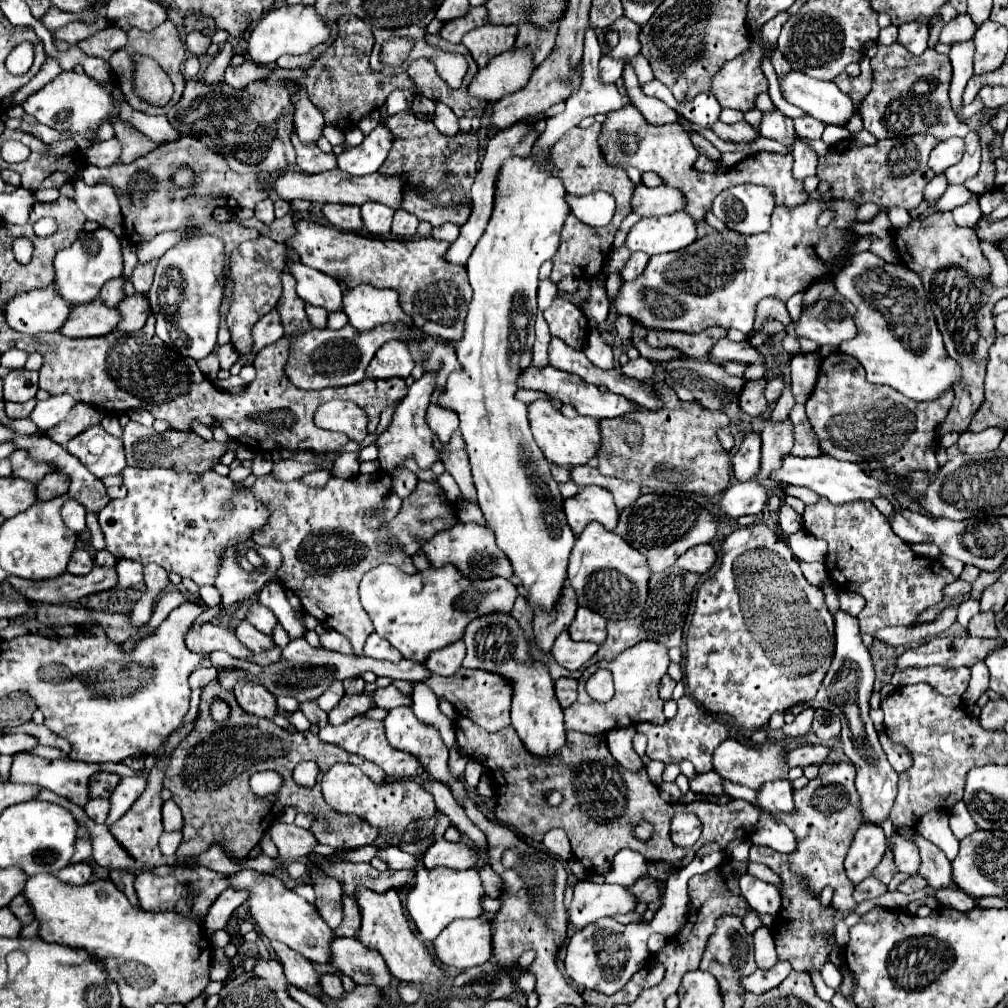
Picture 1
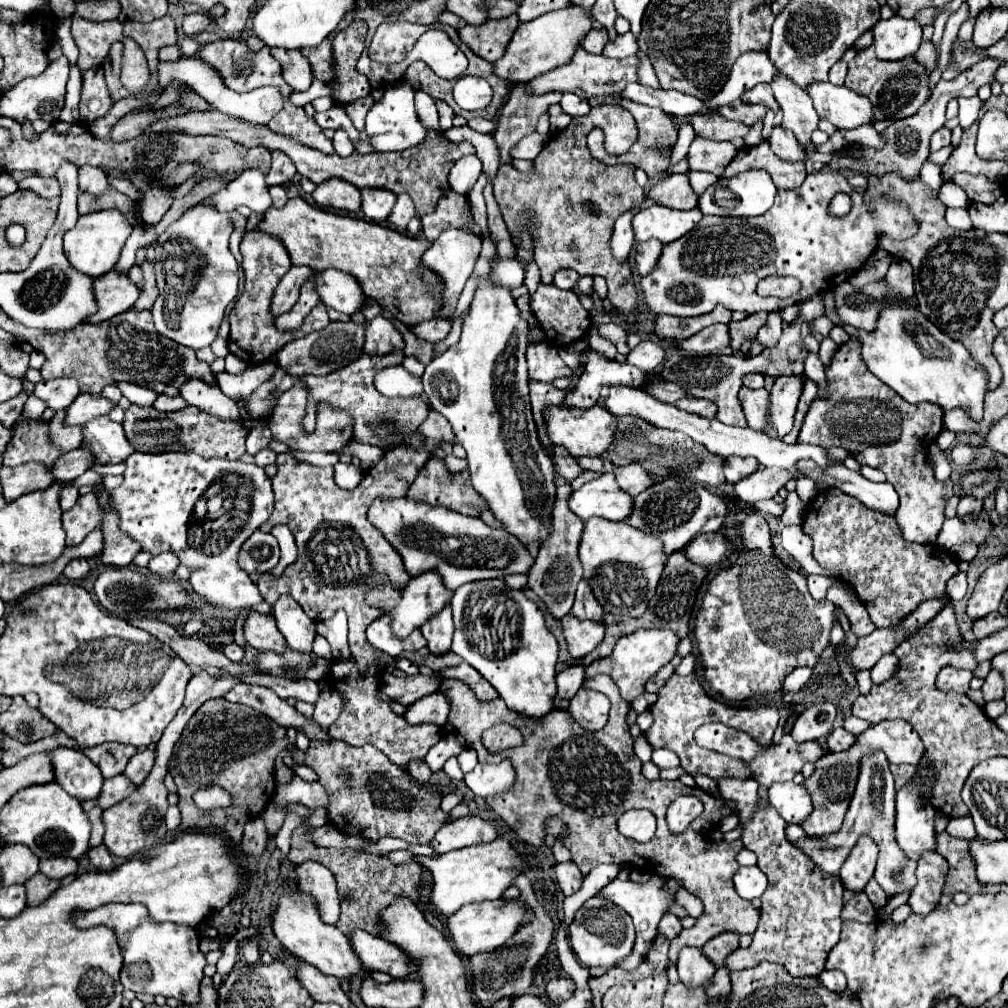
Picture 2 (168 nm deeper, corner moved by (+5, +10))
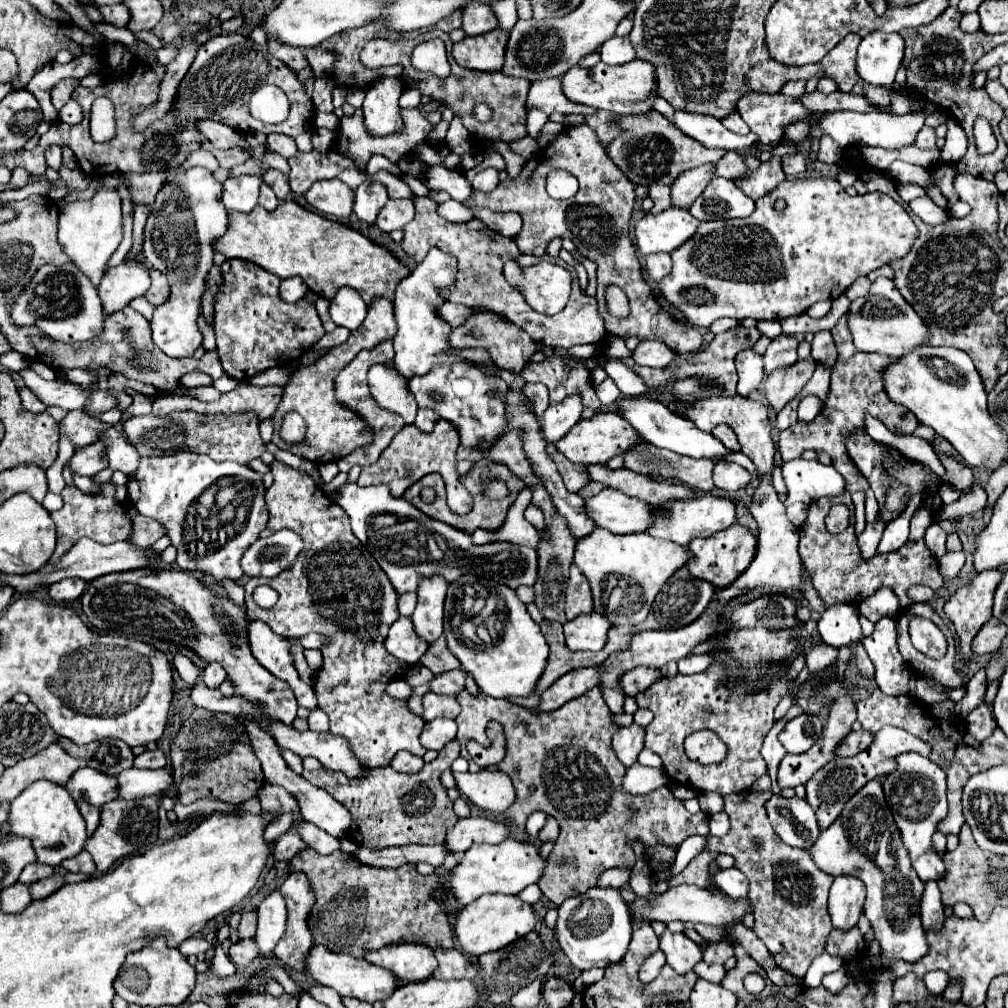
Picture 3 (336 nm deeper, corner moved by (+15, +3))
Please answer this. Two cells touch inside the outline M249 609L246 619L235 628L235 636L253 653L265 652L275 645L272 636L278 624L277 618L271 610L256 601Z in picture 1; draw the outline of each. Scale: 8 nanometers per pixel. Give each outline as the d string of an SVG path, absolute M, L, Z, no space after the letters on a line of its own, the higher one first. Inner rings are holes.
M256 601L249 609L245 620L248 620L259 632L263 632L263 634L272 637L274 634L274 627L278 624L274 613L263 604L257 603Z
M241 620L234 631L235 636L242 642L242 645L253 653L265 652L275 645L272 637L259 632L248 620Z

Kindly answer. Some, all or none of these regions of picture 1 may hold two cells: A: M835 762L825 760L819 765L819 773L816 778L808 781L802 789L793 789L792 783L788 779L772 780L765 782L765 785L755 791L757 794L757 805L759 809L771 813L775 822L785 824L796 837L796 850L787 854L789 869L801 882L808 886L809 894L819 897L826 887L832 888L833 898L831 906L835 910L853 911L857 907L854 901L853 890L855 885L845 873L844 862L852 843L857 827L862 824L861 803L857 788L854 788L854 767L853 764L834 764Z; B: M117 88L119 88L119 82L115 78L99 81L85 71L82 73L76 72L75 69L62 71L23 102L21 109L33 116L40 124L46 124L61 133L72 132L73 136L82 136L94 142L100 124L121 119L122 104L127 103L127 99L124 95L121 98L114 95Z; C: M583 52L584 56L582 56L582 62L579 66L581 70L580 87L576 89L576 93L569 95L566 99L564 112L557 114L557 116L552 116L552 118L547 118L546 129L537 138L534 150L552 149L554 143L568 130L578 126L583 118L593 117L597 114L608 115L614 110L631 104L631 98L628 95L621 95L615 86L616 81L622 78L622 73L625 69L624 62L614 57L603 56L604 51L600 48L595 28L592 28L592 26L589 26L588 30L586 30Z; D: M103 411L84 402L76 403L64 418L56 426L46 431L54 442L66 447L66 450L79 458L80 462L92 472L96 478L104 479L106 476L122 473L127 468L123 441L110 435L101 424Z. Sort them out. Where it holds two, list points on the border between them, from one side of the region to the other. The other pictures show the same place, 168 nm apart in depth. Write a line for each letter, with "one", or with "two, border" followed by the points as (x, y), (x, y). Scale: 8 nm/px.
A: two, border (793, 789), (793, 806), (791, 810), (789, 812), (771, 813)
B: one
C: two, border (603, 57), (598, 61), (598, 77), (603, 82), (610, 82), (614, 85)
D: two, border (98, 423), (89, 425), (80, 431), (65, 446)

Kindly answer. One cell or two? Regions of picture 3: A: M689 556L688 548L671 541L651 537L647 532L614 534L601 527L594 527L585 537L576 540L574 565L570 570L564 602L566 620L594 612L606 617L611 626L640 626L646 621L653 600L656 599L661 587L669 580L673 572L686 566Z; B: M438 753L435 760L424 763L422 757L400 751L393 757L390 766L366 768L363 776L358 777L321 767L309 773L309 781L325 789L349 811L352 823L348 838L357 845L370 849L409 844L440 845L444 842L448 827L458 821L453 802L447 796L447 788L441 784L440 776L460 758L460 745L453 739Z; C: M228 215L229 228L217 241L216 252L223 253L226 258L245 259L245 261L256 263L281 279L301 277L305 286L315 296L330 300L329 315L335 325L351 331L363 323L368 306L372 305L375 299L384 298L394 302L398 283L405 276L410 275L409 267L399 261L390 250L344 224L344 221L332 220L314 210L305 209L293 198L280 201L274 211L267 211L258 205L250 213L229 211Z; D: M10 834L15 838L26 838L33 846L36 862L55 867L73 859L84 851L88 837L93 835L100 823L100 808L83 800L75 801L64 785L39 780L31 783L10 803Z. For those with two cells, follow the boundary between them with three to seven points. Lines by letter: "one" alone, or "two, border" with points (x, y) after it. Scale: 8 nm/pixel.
A: two, border (574, 563), (588, 582), (593, 611)
B: two, border (425, 763), (417, 772), (410, 774), (401, 773), (389, 766)
C: two, border (330, 300), (341, 286), (348, 285), (354, 288), (368, 305)
D: two, border (76, 801), (76, 806), (84, 821), (85, 832), (88, 836)

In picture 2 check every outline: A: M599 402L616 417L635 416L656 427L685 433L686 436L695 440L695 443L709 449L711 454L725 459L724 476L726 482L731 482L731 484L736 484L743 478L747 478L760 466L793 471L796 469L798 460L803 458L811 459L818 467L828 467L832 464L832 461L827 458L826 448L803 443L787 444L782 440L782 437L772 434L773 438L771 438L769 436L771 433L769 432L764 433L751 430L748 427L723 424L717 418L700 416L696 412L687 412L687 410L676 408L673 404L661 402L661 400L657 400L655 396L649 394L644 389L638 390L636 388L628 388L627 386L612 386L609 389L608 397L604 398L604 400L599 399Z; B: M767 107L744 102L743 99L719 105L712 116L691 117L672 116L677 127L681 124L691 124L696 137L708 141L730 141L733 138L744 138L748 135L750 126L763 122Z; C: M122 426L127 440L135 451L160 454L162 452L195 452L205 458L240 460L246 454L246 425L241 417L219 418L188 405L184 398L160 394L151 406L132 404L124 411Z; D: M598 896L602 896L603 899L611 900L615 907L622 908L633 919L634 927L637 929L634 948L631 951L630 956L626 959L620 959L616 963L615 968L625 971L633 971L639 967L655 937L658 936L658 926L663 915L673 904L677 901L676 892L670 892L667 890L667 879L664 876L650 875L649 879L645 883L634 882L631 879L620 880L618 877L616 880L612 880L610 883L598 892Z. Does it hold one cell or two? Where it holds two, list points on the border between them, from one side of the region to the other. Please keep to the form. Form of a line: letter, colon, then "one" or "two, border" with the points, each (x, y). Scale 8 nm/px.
A: two, border (725, 459), (731, 455), (751, 456), (760, 465)
B: two, border (715, 112), (718, 112), (727, 119), (739, 121), (748, 127)
C: two, border (187, 404), (182, 408), (170, 411), (162, 411), (151, 405)
D: one

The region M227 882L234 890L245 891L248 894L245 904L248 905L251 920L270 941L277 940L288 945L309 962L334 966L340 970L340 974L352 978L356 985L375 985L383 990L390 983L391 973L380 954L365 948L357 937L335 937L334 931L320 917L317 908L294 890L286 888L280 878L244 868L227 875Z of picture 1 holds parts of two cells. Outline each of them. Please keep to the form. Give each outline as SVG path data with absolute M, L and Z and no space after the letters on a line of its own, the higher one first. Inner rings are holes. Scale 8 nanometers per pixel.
M244 868L239 872L227 875L227 882L234 890L245 891L248 894L245 904L248 905L251 920L266 938L288 945L295 952L302 954L309 962L328 963L329 944L335 938L335 934L320 917L320 913L314 905L309 904L294 890L286 888L280 878L269 873L258 873L258 870Z
M335 937L329 944L327 964L352 978L356 985L375 985L383 990L391 980L384 959L370 950L357 937Z

